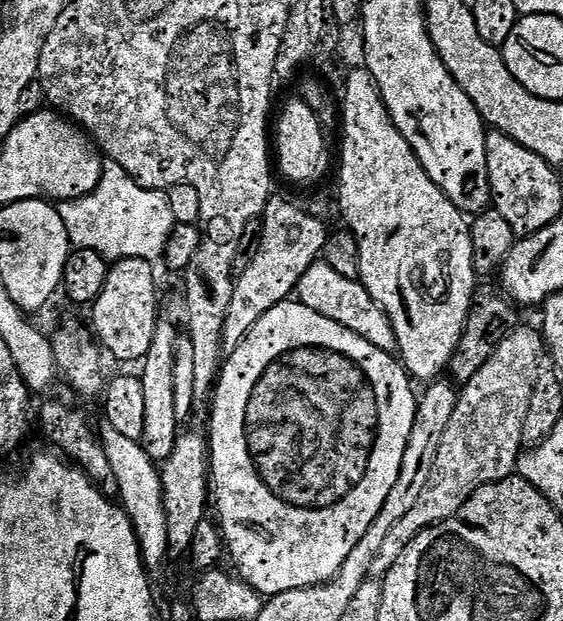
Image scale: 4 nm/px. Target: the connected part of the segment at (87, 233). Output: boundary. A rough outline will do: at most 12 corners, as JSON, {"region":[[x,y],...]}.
{"region":[[102,167],[60,201],[74,249],[160,261],[175,227],[168,195]]}

